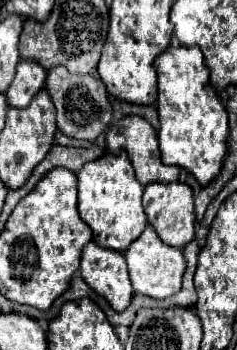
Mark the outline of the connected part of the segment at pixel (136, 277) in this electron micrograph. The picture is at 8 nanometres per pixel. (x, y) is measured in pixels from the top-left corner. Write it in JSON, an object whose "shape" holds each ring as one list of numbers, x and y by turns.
{"shape":[[148,225,144,229,144,233,124,251,124,257,128,263,128,273,130,273,134,293,142,293,142,295,148,295,154,299,164,299,164,297,170,297,180,291,182,275,184,275,184,267,186,267,182,249,162,243,162,239,156,235,154,227]]}

